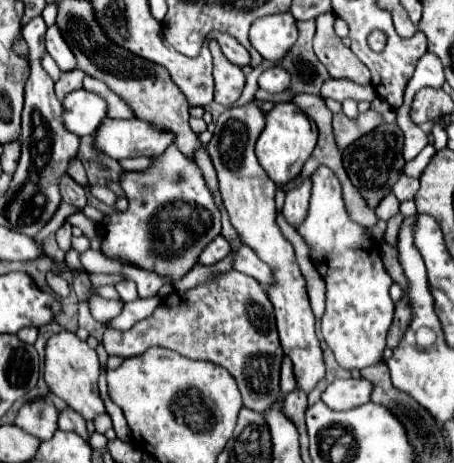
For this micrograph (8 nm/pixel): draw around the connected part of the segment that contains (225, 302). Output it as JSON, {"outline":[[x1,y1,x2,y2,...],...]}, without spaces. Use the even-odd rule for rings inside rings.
{"outline":[[227,271,217,281,203,283,195,289,189,289,187,293,171,293,167,301,163,301,163,305,155,309,151,317,135,323,129,331,117,331,113,327,107,327,103,335,103,345,107,347,109,355,117,355,117,357,133,357,133,355,143,353,149,347,163,347,163,349,177,351,179,355,187,359,203,359,203,361,221,365,235,377,239,391,243,395,243,405,259,413,267,411,275,403,275,399,281,395,279,367,283,359,283,349,277,337,273,305,269,303,267,291,253,277,239,273,239,271]]}

